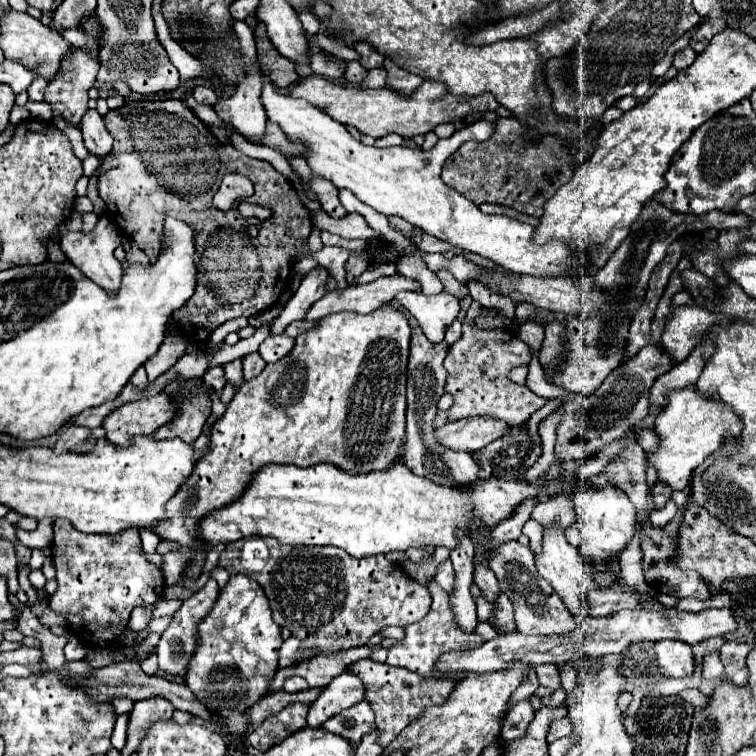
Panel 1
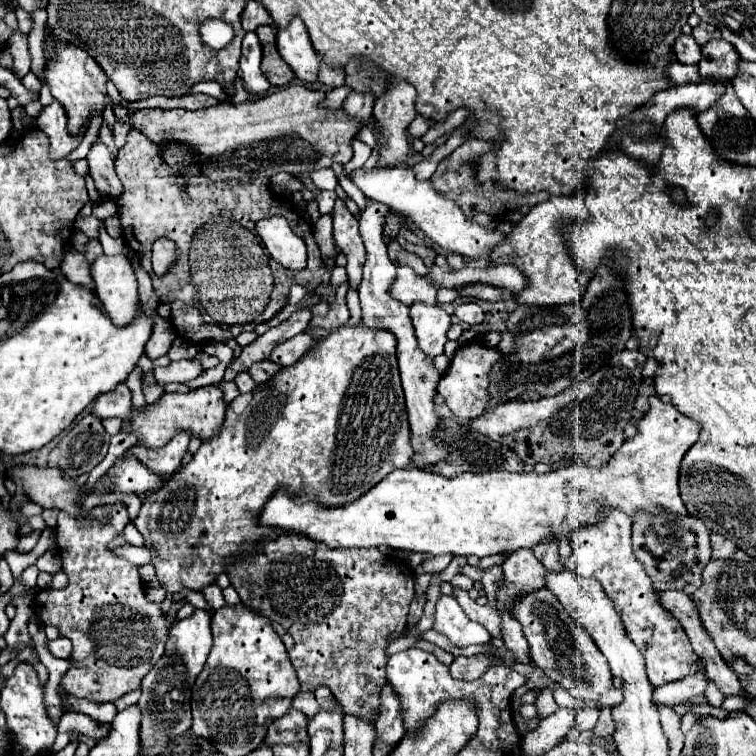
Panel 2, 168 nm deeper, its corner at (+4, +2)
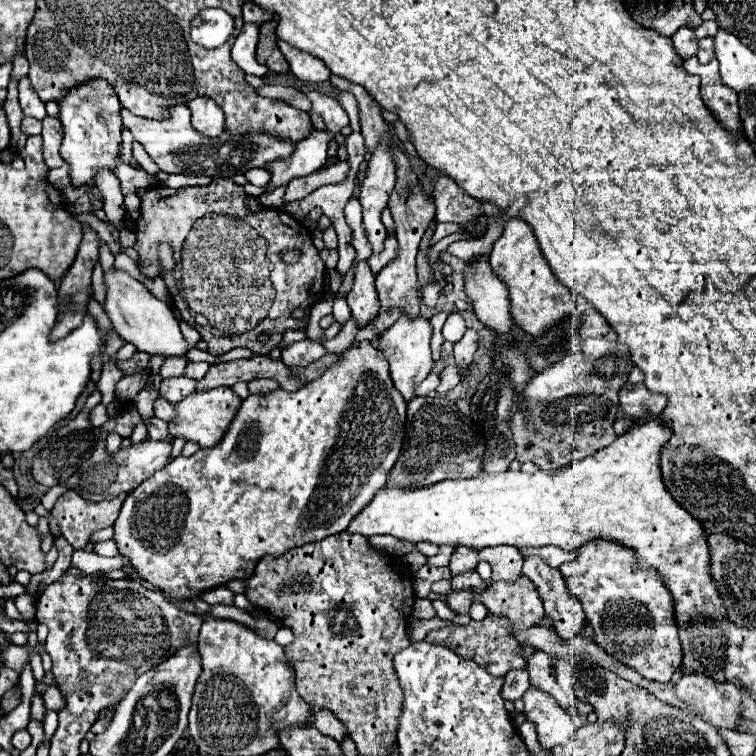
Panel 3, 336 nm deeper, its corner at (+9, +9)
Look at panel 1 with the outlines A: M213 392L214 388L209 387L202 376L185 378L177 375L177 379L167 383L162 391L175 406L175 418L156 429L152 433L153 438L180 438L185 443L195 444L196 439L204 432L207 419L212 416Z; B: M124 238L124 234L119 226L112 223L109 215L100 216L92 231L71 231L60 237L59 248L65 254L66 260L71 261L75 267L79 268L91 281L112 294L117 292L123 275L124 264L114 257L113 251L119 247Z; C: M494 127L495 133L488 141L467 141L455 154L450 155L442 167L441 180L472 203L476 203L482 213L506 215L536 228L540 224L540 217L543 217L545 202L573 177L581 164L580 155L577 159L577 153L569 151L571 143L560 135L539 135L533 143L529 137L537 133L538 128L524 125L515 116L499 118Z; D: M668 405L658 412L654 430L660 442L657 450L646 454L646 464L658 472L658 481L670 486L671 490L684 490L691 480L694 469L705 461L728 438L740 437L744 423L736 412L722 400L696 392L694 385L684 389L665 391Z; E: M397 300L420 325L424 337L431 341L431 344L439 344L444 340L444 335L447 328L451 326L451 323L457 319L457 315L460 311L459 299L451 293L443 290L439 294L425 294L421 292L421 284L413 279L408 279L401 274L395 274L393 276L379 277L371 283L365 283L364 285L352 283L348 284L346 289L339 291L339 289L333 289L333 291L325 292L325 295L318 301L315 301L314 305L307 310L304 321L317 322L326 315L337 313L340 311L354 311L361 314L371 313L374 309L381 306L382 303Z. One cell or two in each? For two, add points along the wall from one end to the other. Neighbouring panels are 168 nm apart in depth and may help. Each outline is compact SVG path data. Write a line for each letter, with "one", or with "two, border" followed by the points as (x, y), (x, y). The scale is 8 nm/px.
A: one
B: one
C: two, border (479, 206), (482, 203), (496, 203), (539, 218)
D: one
E: two, border (420, 290), (403, 289), (394, 297), (395, 299)

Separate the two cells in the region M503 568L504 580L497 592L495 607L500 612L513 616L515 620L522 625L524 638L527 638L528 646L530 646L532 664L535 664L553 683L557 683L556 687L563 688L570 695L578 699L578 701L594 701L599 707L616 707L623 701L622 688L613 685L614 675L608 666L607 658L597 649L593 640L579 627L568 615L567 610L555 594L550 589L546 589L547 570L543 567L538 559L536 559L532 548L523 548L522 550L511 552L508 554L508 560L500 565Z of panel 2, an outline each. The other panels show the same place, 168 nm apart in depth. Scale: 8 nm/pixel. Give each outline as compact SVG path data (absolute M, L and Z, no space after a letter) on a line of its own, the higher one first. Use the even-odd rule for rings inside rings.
M532 548L511 552L508 560L504 560L500 566L503 568L504 580L497 592L495 607L512 616L512 604L516 604L516 600L528 595L528 592L546 588L545 577L548 572L536 559Z
M550 589L528 592L512 604L512 616L522 625L524 638L530 646L532 664L535 664L556 687L563 688L578 701L594 701L599 707L616 707L623 701L622 688L613 685L614 675L607 658L597 649L593 640L568 615L567 610Z

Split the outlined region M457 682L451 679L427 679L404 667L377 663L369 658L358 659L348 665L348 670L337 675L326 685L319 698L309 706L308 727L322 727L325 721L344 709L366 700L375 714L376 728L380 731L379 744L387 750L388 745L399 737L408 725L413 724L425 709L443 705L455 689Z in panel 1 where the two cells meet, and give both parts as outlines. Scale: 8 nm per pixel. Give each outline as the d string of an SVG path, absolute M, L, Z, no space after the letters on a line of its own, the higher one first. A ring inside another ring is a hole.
M369 658L358 659L355 663L348 665L348 672L357 675L360 681L363 681L366 701L372 707L376 728L380 731L379 744L385 750L408 725L421 717L425 709L443 705L457 685L457 682L451 679L427 679L408 671L407 668L377 663Z
M345 672L337 675L326 685L319 698L309 706L308 727L322 727L325 721L339 714L344 709L366 700L366 689L360 677Z

